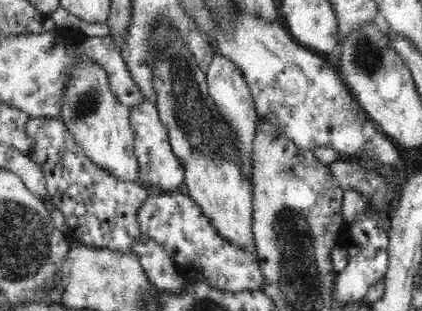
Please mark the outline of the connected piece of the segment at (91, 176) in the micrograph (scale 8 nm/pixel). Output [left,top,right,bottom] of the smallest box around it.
[25,117,150,254]

